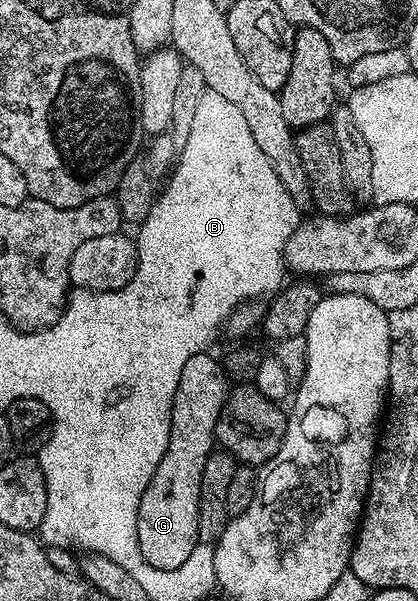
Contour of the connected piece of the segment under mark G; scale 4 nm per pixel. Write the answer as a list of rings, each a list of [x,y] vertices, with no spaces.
[[[212,353],[195,355],[190,357],[190,361],[186,361],[186,366],[182,369],[182,377],[178,381],[178,389],[174,393],[170,445],[166,449],[154,477],[150,477],[150,485],[146,485],[146,493],[142,493],[142,501],[138,509],[138,545],[142,549],[142,557],[146,557],[146,561],[150,561],[150,565],[154,565],[158,569],[181,570],[198,550],[202,469],[206,465],[208,456],[214,450],[216,422],[222,413],[224,400],[228,398],[229,390],[230,380],[224,374],[221,360],[215,359]]]

